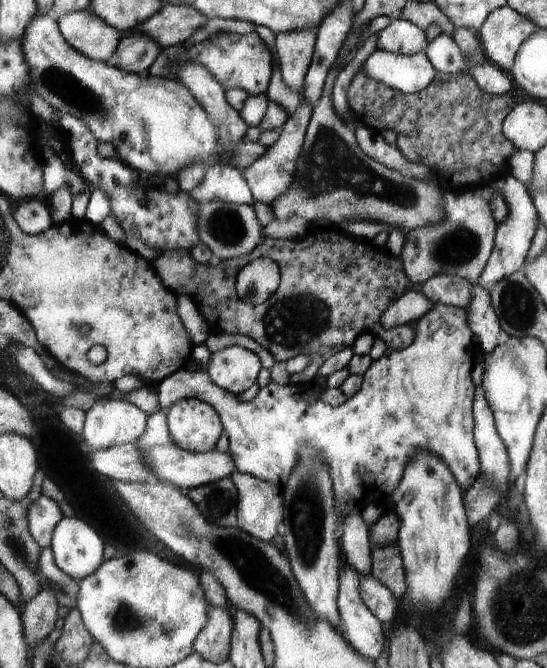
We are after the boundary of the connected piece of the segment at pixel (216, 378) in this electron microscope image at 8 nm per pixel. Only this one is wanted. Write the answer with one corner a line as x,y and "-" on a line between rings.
230,345
211,352
205,372
215,386
240,396
257,382
261,368
261,361
253,351

